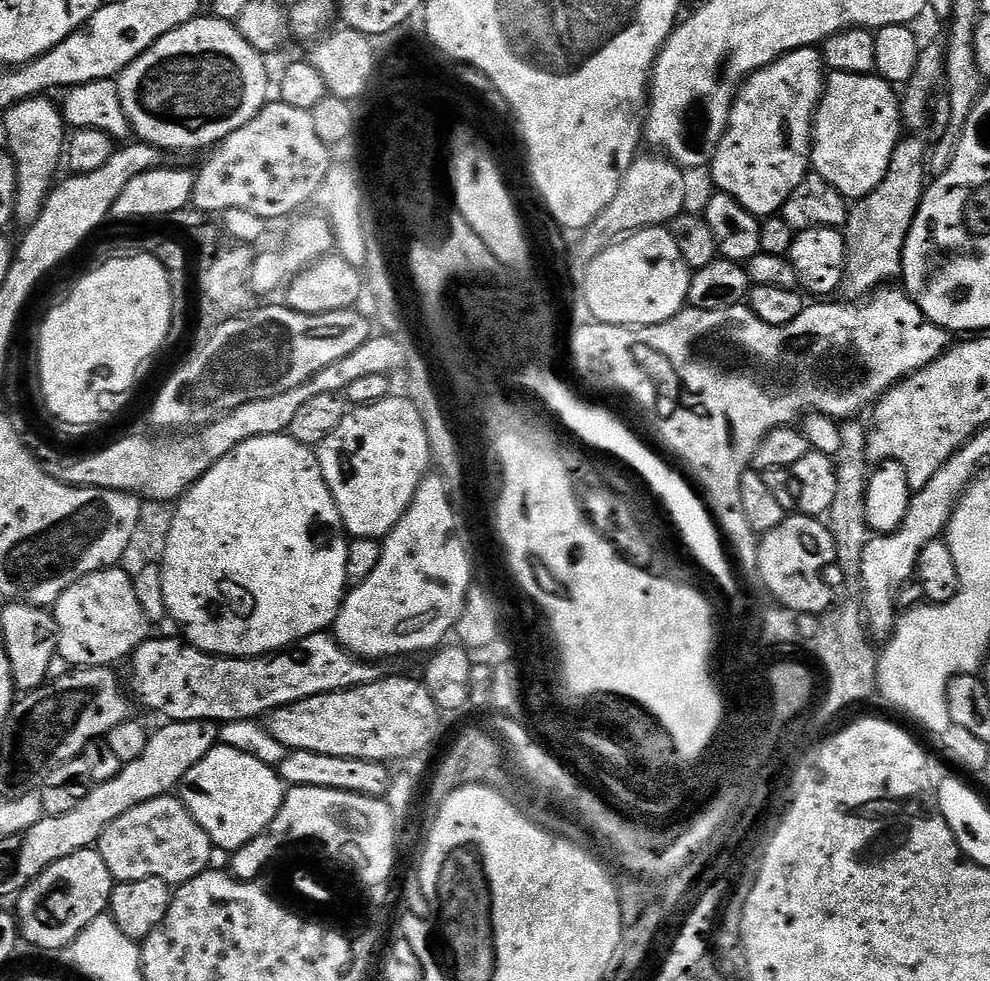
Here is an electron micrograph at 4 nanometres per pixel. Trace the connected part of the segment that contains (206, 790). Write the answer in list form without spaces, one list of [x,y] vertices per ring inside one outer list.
[[[217,746],[202,762],[186,770],[178,785],[178,799],[190,810],[198,826],[210,834],[213,845],[231,854],[258,838],[274,822],[285,791],[286,785],[273,765],[264,764],[242,750]]]

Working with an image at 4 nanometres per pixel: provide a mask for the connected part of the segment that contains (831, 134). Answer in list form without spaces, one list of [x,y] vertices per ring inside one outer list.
[[[832,72],[827,77],[820,107],[816,109],[812,125],[811,167],[815,175],[826,178],[849,201],[863,199],[882,182],[894,154],[895,146],[902,137],[900,100],[893,85],[875,74],[863,76],[849,72]]]

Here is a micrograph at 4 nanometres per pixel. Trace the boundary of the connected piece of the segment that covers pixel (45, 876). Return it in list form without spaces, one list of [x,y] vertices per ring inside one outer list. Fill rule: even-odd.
[[[95,847],[83,848],[42,870],[34,882],[30,882],[18,894],[14,915],[23,943],[59,953],[69,948],[94,922],[94,918],[105,915],[112,903],[114,881],[102,854]]]

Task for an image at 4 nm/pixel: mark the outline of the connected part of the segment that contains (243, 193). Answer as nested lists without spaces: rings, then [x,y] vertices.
[[[279,102],[265,104],[246,126],[234,130],[226,139],[211,149],[208,161],[197,171],[192,185],[192,204],[200,212],[222,214],[226,210],[250,210],[266,222],[280,220],[291,212],[299,213],[304,203],[315,201],[316,191],[322,186],[326,174],[334,166],[333,149],[314,131],[311,112],[298,110],[298,106],[286,106]]]

